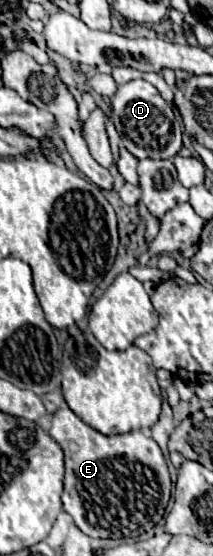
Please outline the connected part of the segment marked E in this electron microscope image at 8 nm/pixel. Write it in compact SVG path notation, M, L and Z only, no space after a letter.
M62 407L54 413L50 437L62 447L66 459L66 477L62 493L64 511L72 515L76 527L82 533L100 539L134 539L162 521L166 505L170 501L172 481L164 455L152 437L144 435L142 431L132 431L126 435L112 435L112 437L102 435L96 429L88 427L68 407Z

